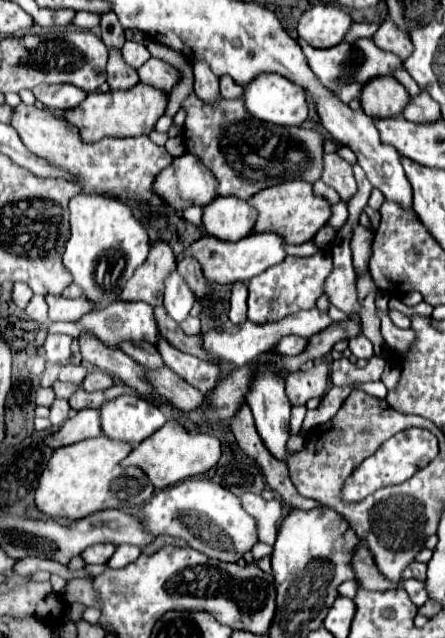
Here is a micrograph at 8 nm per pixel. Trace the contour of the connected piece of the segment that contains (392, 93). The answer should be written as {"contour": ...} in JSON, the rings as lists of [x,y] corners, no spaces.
{"contour":[[[372,79],[360,97],[362,109],[370,117],[388,119],[404,111],[410,101],[410,95],[402,83],[396,79]]]}

